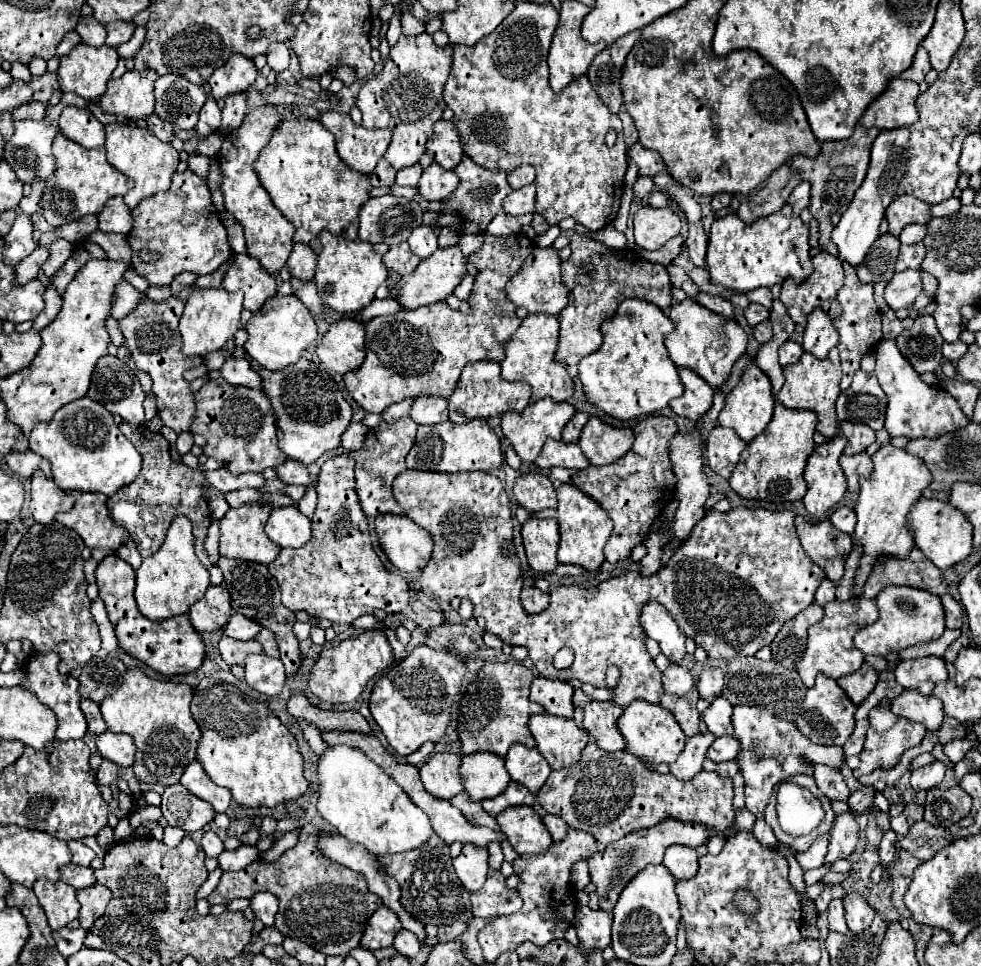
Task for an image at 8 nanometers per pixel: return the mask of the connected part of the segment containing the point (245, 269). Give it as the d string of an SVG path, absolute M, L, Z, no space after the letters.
M237 255L233 257L229 269L225 271L223 285L225 291L237 291L241 289L245 293L243 307L251 313L259 311L261 305L275 295L275 279L265 269L261 269L259 261L255 261L251 255Z

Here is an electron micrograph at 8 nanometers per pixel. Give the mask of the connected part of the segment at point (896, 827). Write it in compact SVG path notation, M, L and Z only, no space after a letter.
M901 813L901 815L897 815L897 817L891 817L891 829L897 833L897 835L907 835L907 831L909 831L909 823L907 823L907 819L905 819L905 815Z

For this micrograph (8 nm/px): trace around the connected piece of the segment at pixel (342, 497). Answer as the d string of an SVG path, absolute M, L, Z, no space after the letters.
M333 457L323 463L317 479L317 509L313 513L313 537L299 549L281 549L269 565L279 581L283 605L291 611L307 611L333 623L351 623L361 615L383 609L387 615L401 613L409 603L409 585L397 573L385 569L373 551L369 521L355 493L355 459Z

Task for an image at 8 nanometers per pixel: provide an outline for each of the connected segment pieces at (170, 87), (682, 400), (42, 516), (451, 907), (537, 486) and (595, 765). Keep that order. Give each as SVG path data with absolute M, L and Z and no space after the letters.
M163 75L155 81L155 115L185 131L195 129L205 101L205 87L199 87L185 77Z
M679 369L681 383L685 387L683 395L669 403L669 407L679 415L691 421L699 421L713 405L713 387L707 385L695 371Z
M39 473L31 477L31 513L37 523L53 523L59 511L69 511L75 503L75 497L63 489L59 489L51 479Z
M431 835L431 841L423 845L423 849L413 849L411 853L395 853L381 857L387 873L399 881L401 885L401 903L403 907L417 917L421 923L433 923L437 927L451 925L455 921L469 921L473 917L469 891L459 885L459 879L453 871L453 863L449 857L447 843L441 841L439 835Z
M525 473L515 479L515 501L529 513L557 507L557 495L549 477L541 473Z
M589 743L583 749L583 755L579 759L577 765L573 765L571 769L561 769L561 771L553 771L547 779L547 785L543 785L543 789L537 793L537 803L553 815L559 815L569 827L575 829L585 829L589 831L597 841L617 841L619 837L625 837L627 833L635 831L635 829L645 829L651 827L663 819L679 819L679 821L695 821L695 823L703 823L709 829L717 829L723 831L727 829L727 825L733 823L735 819L735 809L733 809L733 787L731 787L731 779L727 777L719 777L719 773L707 773L707 771L699 771L693 779L689 781L681 781L677 777L673 777L671 773L661 775L657 771L651 771L643 765L643 761L635 755L631 755L629 751L615 751L615 753L607 753L603 749L597 747L597 743Z

